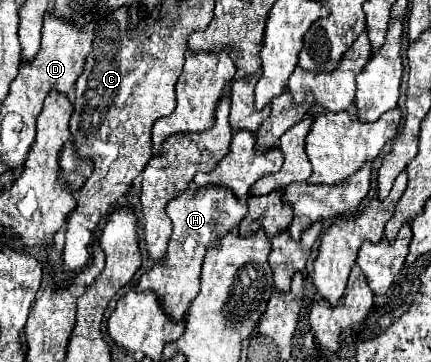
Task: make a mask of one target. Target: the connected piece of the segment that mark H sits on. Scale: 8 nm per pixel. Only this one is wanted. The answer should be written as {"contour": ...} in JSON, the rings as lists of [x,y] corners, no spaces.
{"contour":[[[220,186],[206,188],[188,188],[184,194],[178,194],[166,208],[172,220],[172,236],[168,242],[166,256],[160,264],[154,264],[148,274],[142,274],[136,290],[138,292],[154,292],[158,294],[166,316],[174,322],[180,322],[188,310],[188,304],[200,290],[200,268],[204,262],[204,254],[208,248],[214,248],[226,232],[234,230],[246,216],[246,200],[240,200],[232,194],[232,190]]]}

